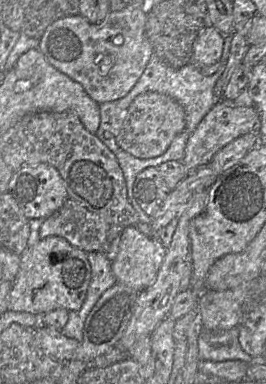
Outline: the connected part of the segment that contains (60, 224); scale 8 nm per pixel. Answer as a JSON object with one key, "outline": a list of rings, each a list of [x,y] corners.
{"outline":[[[67,198],[58,210],[43,220],[39,228],[39,238],[60,236],[87,253],[107,253],[109,227],[99,215]]]}

